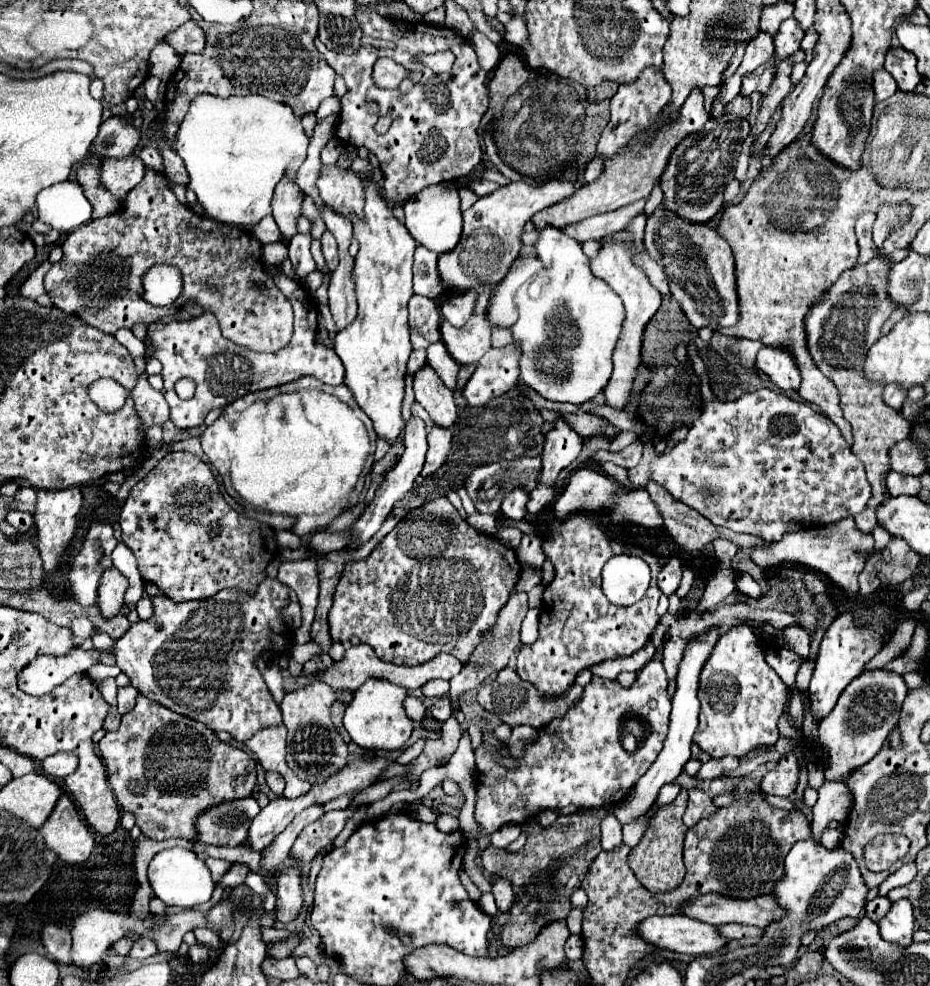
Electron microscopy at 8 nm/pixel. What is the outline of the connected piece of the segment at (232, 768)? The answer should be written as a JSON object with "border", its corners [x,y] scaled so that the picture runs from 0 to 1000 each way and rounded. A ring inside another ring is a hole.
{"border":[[[156,705],[147,707],[147,715],[130,727],[130,735],[126,741],[115,743],[106,752],[106,766],[115,780],[115,792],[122,798],[126,814],[132,818],[132,823],[139,823],[145,827],[145,837],[154,843],[154,847],[175,853],[184,849],[199,849],[208,851],[210,845],[210,833],[214,825],[231,814],[248,812],[268,808],[274,800],[274,786],[276,786],[276,774],[270,770],[268,764],[240,754],[231,747],[225,737],[218,733],[212,733],[203,727],[195,727],[180,717],[171,715],[169,711],[158,709]],[[139,792],[152,792],[156,794],[158,802],[152,808],[145,808],[139,802]]]}

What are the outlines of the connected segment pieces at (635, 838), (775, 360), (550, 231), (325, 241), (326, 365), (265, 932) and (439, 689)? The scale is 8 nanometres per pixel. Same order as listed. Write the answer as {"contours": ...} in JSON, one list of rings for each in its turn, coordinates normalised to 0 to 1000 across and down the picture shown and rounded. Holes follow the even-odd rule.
{"contours":[[[[687,829],[683,835],[672,837],[672,839],[670,839],[670,855],[676,857],[678,860],[683,859],[683,857],[687,855],[689,847],[694,845],[696,837],[698,837],[698,831],[696,831],[696,829]]],[[[818,352],[818,356],[814,358],[812,370],[840,397],[857,397],[859,395],[859,388],[861,388],[859,374],[855,370],[855,364],[844,354]]],[[[590,228],[582,234],[582,240],[580,240],[575,253],[577,253],[577,261],[586,269],[586,277],[590,277],[590,289],[595,289],[595,297],[590,297],[590,313],[586,313],[586,317],[582,317],[582,326],[577,326],[577,330],[569,330],[569,334],[565,334],[565,342],[560,342],[560,346],[552,346],[560,354],[560,364],[558,364],[560,380],[558,380],[558,384],[567,392],[571,392],[575,399],[580,399],[582,403],[586,403],[590,407],[627,411],[627,409],[635,407],[644,397],[648,397],[655,382],[657,382],[657,376],[659,376],[657,360],[659,360],[661,348],[663,348],[666,338],[668,338],[672,313],[668,309],[668,303],[659,297],[659,293],[655,293],[655,289],[651,289],[651,285],[642,283],[635,277],[633,263],[629,261],[629,257],[625,255],[625,248],[618,242],[610,240],[608,236],[603,236],[601,232]],[[597,319],[608,319],[605,326],[612,326],[612,330],[616,330],[620,334],[618,350],[616,350],[614,344],[608,344],[605,346],[608,350],[601,350],[601,352],[597,350],[597,356],[595,356],[597,362],[603,358],[603,362],[608,362],[608,366],[612,366],[612,378],[610,380],[603,380],[603,378],[608,378],[610,372],[586,372],[586,356],[582,358],[582,354],[586,354],[586,350],[590,350],[590,334],[595,334],[592,326],[595,326]]],[[[347,236],[345,238],[345,255],[347,255],[347,261],[349,261],[349,267],[354,271],[354,275],[360,275],[362,267],[365,267],[365,261],[362,261],[362,244],[358,240],[358,236]]],[[[302,275],[294,279],[294,285],[315,309],[317,328],[313,342],[313,358],[272,358],[270,354],[259,354],[259,350],[251,350],[251,346],[238,340],[233,322],[229,322],[229,317],[218,317],[203,326],[169,326],[160,330],[160,344],[167,350],[165,362],[175,368],[173,382],[177,386],[177,407],[182,409],[182,425],[192,435],[218,431],[218,425],[227,415],[242,413],[248,407],[261,403],[263,399],[315,388],[328,380],[339,382],[352,390],[369,388],[371,374],[362,358],[358,356],[358,350],[345,348],[341,342],[341,311],[332,301],[330,293],[324,289],[324,285],[311,283]],[[195,382],[208,382],[212,388],[210,403],[203,407],[192,405],[186,395]]],[[[281,939],[282,953],[287,956],[298,956],[302,953],[308,953],[313,949],[313,946],[309,943],[300,943],[295,940]]],[[[466,689],[461,693],[455,695],[455,705],[457,707],[474,707],[483,701],[483,691],[474,691],[474,689]]]]}

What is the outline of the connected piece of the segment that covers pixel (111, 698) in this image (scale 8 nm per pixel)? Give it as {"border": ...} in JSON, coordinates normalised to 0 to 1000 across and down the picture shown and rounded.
{"border":[[[113,689],[106,695],[106,699],[109,699],[109,707],[115,709],[115,715],[124,717],[124,713],[126,713],[126,695],[124,695],[124,689]]]}

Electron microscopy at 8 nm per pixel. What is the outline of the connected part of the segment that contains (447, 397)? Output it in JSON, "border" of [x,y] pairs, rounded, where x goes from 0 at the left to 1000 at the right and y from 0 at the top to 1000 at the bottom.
{"border":[[[461,370],[446,378],[444,395],[446,407],[461,419],[470,433],[485,433],[489,429],[491,413],[487,409],[487,401]]]}

